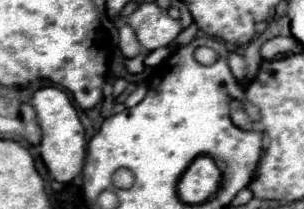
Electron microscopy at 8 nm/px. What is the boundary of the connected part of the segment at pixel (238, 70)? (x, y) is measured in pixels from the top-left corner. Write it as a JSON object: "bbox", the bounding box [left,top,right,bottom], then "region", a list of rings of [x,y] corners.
{"bbox":[227,52,245,86],"region":[[[229,52],[227,60],[229,60],[229,68],[231,68],[233,76],[235,76],[235,78],[239,80],[239,84],[243,86],[243,78],[245,78],[245,60],[243,60],[243,56],[237,54],[237,52]]]}

